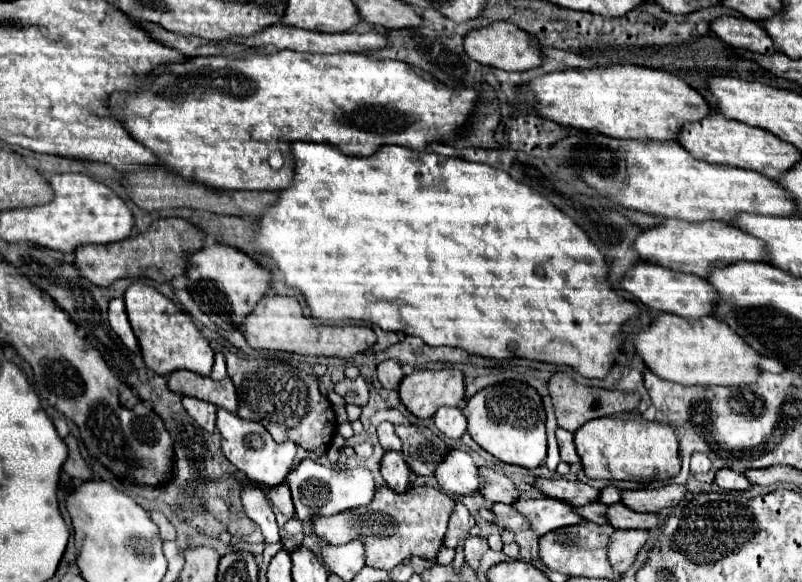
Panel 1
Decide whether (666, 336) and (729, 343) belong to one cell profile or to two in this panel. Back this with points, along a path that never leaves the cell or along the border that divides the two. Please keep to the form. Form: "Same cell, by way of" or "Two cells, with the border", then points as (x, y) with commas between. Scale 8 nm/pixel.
Same cell, by way of (699, 339)

